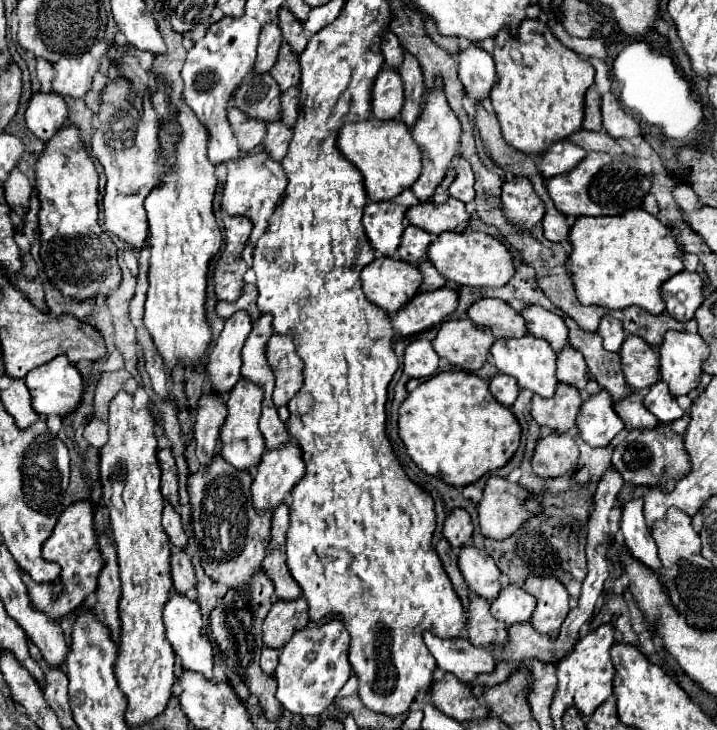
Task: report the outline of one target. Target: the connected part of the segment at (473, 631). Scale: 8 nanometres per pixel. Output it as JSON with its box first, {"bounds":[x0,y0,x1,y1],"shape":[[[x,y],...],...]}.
{"bounds":[467,594,507,646],"shape":[[[471,594],[471,604],[467,610],[467,640],[475,646],[503,644],[507,640],[507,626],[499,620],[493,620],[489,612],[489,602],[477,594]]]}

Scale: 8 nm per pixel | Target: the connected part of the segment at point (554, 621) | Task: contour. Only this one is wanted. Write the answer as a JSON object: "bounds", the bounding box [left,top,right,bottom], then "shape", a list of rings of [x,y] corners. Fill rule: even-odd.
{"bounds":[525,576,569,636],"shape":[[[529,576],[525,590],[535,596],[537,606],[531,616],[531,624],[537,632],[557,636],[557,628],[563,624],[569,614],[569,592],[567,588],[553,578],[535,578]]]}

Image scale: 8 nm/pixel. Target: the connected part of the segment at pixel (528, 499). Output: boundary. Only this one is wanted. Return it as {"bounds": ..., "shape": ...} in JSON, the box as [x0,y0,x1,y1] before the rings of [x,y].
{"bounds":[477,476,539,540],"shape":[[[489,476],[487,478],[487,484],[483,488],[483,498],[477,506],[477,514],[479,514],[479,526],[481,526],[481,532],[487,536],[487,538],[493,538],[493,540],[505,540],[509,538],[515,530],[519,530],[519,526],[529,518],[533,516],[535,512],[539,510],[539,500],[535,500],[531,496],[531,492],[527,492],[525,488],[521,488],[519,484],[513,484],[505,478],[499,478],[499,476]]]}

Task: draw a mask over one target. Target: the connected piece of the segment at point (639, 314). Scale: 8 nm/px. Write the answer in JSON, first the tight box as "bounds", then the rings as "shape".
{"bounds":[621,306,685,346],"shape":[[[637,306],[625,308],[621,312],[621,320],[623,320],[625,332],[641,336],[651,346],[659,346],[667,330],[685,330],[685,324],[673,320],[667,312],[663,312],[663,316],[653,316]]]}

